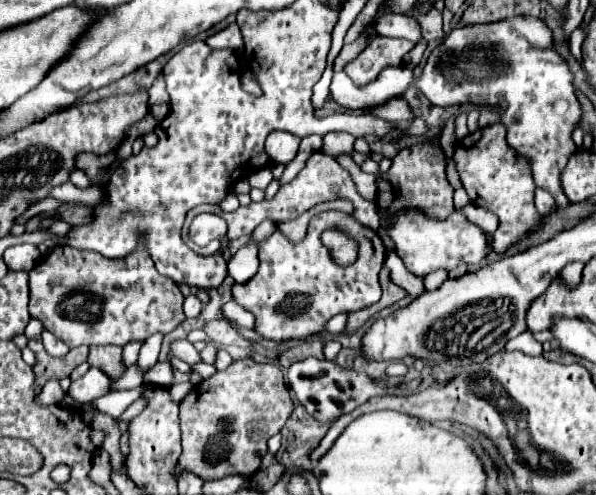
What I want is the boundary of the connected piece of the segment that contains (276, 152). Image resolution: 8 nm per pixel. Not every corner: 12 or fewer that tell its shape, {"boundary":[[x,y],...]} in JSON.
{"boundary":[[273,131],[265,149],[273,163],[287,165],[299,147],[299,137]]}

